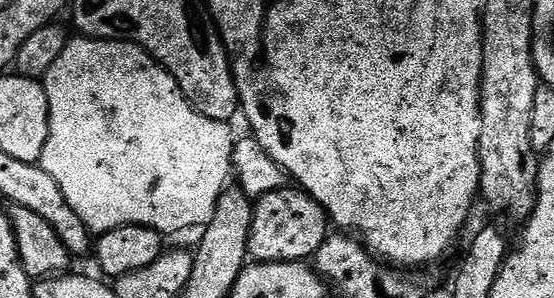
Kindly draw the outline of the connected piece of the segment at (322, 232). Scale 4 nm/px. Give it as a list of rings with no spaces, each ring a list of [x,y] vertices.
[[[285,187],[278,191],[270,191],[270,195],[259,198],[252,211],[252,226],[250,227],[250,243],[248,256],[253,262],[265,261],[302,261],[315,258],[318,247],[330,236],[328,212],[319,205],[310,194],[299,187]]]

